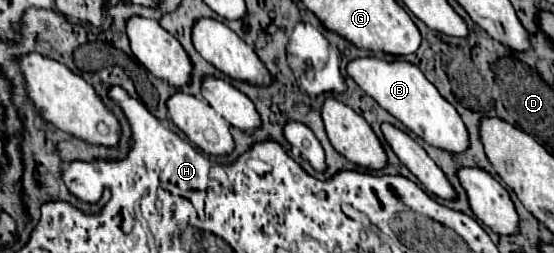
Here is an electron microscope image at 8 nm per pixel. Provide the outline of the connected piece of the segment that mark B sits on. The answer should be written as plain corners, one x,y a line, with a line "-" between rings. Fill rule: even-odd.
358,57
346,65
346,71
364,93
368,93
382,109
394,115
404,127
422,137
426,143
450,153
462,153
468,147
468,131
458,111
436,91
416,65
404,59
384,61
378,57

